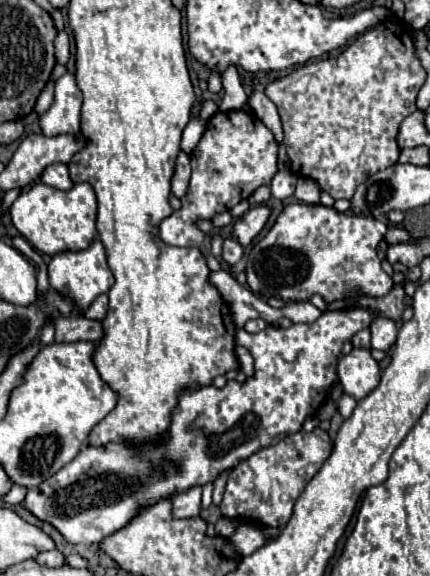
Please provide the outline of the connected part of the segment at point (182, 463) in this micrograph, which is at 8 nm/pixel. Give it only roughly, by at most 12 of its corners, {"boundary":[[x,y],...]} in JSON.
{"boundary":[[404,288],[244,328],[246,384],[178,400],[170,438],[84,446],[22,506],[72,544],[302,428],[342,344]]}

